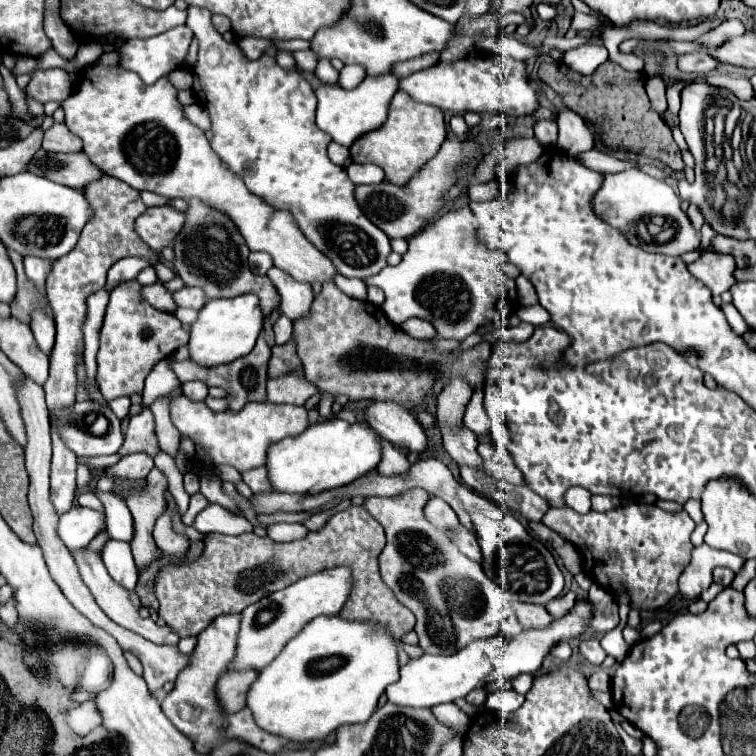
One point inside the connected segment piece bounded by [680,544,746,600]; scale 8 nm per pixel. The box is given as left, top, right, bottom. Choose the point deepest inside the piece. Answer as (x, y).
(697, 576)

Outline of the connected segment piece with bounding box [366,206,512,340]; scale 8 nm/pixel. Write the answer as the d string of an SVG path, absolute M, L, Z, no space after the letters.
M464 206L428 222L424 230L420 230L408 240L408 252L402 256L402 262L394 268L386 266L380 274L368 278L366 284L374 284L384 290L386 300L382 304L382 310L386 312L392 324L400 326L408 318L424 318L436 328L440 338L464 340L466 336L474 334L480 326L484 326L486 320L494 320L496 306L504 296L508 296L508 284L512 282L502 274L502 260L498 256L492 256L492 252L488 252L486 248L480 248L480 244L476 244L472 212L468 206Z

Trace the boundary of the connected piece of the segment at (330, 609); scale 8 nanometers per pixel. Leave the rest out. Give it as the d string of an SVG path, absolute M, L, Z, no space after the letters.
M338 566L338 568L304 576L298 582L290 584L288 588L272 592L270 596L264 596L256 604L248 606L242 612L236 660L228 670L246 670L246 668L262 670L280 654L286 642L292 640L310 620L322 614L326 616L338 614L346 604L350 590L352 590L352 570Z

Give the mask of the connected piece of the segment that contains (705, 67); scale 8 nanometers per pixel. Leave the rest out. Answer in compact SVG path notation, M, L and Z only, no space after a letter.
M694 52L694 54L684 54L678 58L678 68L682 72L694 72L694 74L710 74L716 70L720 62L712 58L708 52Z

